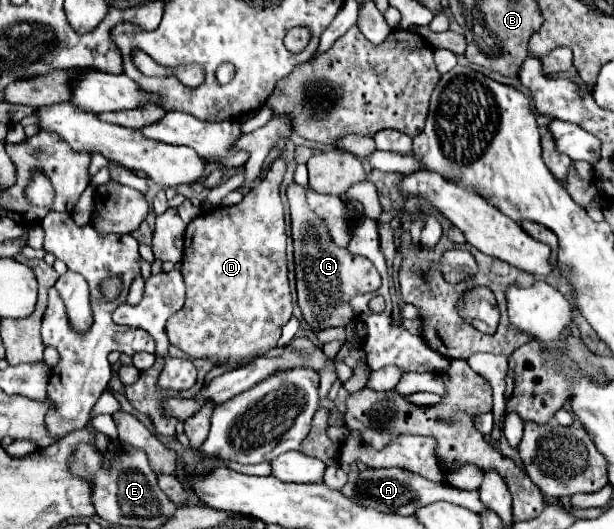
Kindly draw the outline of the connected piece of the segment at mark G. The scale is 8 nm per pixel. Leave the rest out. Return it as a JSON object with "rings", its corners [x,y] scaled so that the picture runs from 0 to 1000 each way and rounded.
{"rings":[[[476,344],[466,359],[476,408],[476,450],[479,450],[479,495],[482,495],[482,544],[485,578],[492,601],[505,624],[528,624],[541,616],[564,616],[577,605],[577,586],[570,567],[583,556],[609,552],[619,544],[619,518],[609,510],[606,495],[593,484],[570,480],[567,469],[550,465],[528,416],[502,389],[498,352]]]}

